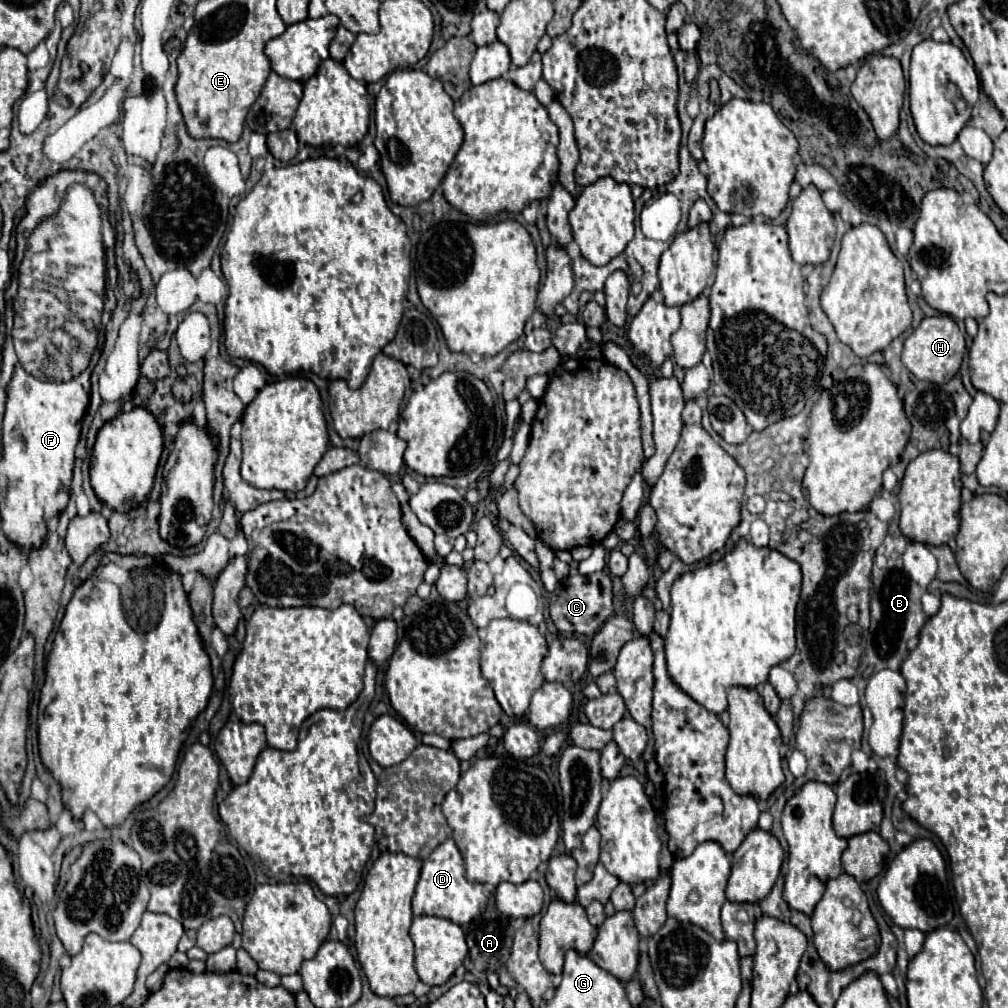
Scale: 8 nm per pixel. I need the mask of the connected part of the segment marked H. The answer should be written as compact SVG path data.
M939 315L939 317L925 317L921 325L907 337L901 361L917 379L941 385L955 377L955 373L961 367L963 355L965 355L965 337L961 335L957 323L947 315Z

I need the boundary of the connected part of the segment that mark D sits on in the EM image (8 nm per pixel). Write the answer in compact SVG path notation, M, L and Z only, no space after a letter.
M449 837L439 847L435 847L433 853L423 861L421 877L415 887L415 895L413 895L413 913L415 915L437 915L457 925L465 925L471 919L479 917L485 911L485 905L487 905L487 897L483 895L483 885L467 881L465 861L455 841Z

